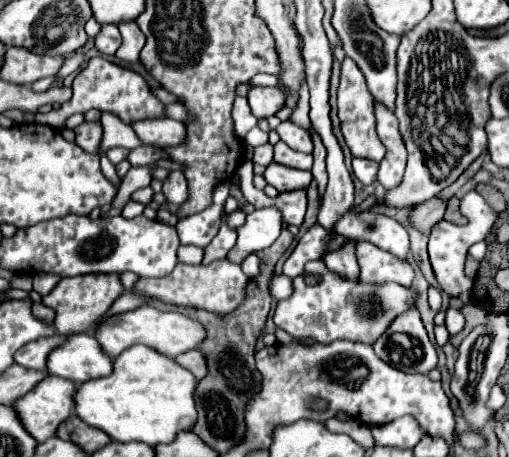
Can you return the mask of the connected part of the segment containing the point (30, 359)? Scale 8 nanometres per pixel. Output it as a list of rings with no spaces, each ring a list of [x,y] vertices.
[[[52,336],[52,338],[40,338],[34,340],[30,344],[26,344],[24,348],[20,348],[20,352],[16,352],[16,364],[28,368],[28,370],[44,370],[46,366],[46,356],[52,352],[52,348],[56,348],[58,344],[64,342],[66,336]]]

